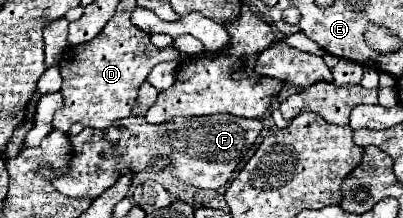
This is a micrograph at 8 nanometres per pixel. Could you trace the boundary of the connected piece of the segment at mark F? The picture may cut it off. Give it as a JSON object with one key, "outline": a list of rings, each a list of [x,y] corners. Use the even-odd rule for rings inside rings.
{"outline":[[[143,82],[139,88],[139,98],[133,106],[133,114],[125,120],[115,122],[109,128],[95,130],[93,136],[83,144],[83,150],[71,160],[71,170],[65,176],[55,178],[51,170],[43,168],[41,174],[53,178],[53,186],[65,196],[73,198],[97,198],[107,188],[111,188],[119,176],[131,172],[143,172],[151,158],[163,154],[185,154],[185,164],[189,166],[189,184],[197,188],[221,188],[231,178],[233,170],[247,154],[247,150],[255,144],[257,136],[265,128],[263,120],[237,118],[229,114],[213,114],[211,118],[175,118],[167,124],[149,124],[145,114],[149,106],[155,102],[155,88],[149,82]],[[143,118],[143,122],[139,122]]]}

